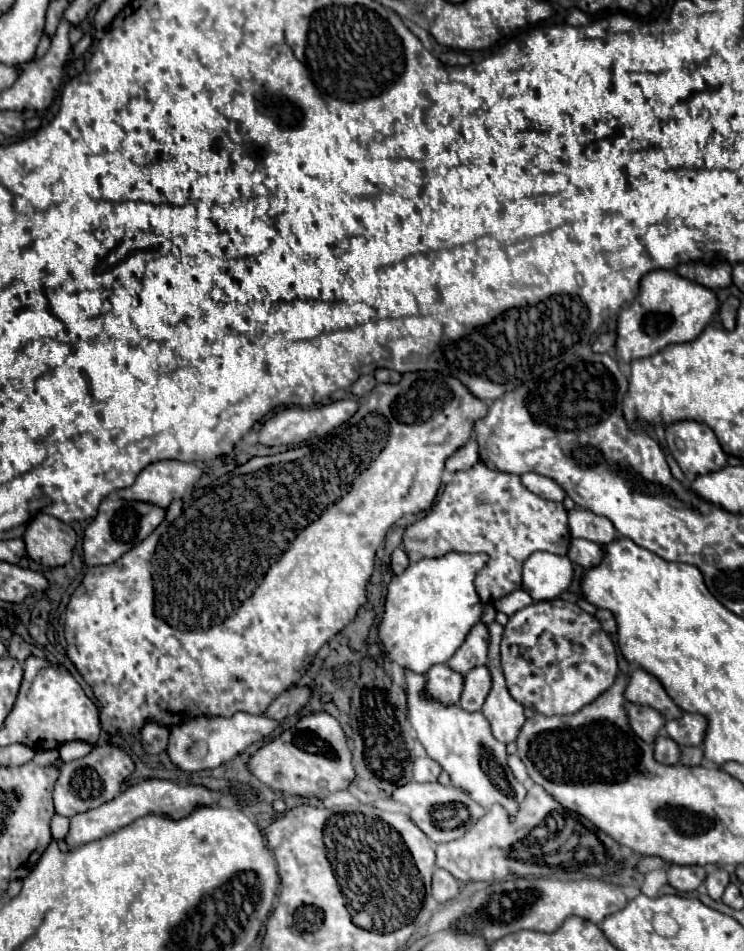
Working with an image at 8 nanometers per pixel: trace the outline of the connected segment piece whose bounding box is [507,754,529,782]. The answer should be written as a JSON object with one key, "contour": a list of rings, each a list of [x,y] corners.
{"contour":[[[509,756],[507,758],[509,760],[509,768],[511,768],[511,772],[513,772],[513,776],[519,780],[519,782],[525,782],[529,776],[527,776],[527,770],[525,770],[525,764],[519,760],[519,756]]]}

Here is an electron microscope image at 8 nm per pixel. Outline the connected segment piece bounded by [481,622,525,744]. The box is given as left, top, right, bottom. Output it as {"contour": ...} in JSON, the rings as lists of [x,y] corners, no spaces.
{"contour":[[[493,622],[493,626],[489,626],[489,634],[491,634],[489,662],[487,662],[487,666],[481,666],[490,679],[493,676],[492,712],[487,718],[487,722],[491,724],[493,736],[499,742],[509,744],[509,742],[515,742],[515,738],[525,722],[525,716],[523,716],[523,706],[509,696],[505,678],[503,678],[501,666],[499,666],[499,642],[501,642],[501,634],[503,634],[503,626]]]}

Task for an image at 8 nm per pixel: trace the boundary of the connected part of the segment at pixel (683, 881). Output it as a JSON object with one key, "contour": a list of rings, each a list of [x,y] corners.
{"contour":[[[671,864],[667,870],[669,884],[679,892],[693,892],[705,882],[705,870],[703,866],[679,866]]]}

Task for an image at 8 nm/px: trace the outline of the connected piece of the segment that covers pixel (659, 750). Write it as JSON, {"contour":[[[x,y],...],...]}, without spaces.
{"contour":[[[657,736],[653,750],[655,750],[657,762],[665,762],[665,764],[677,764],[679,762],[679,746],[667,736]]]}

